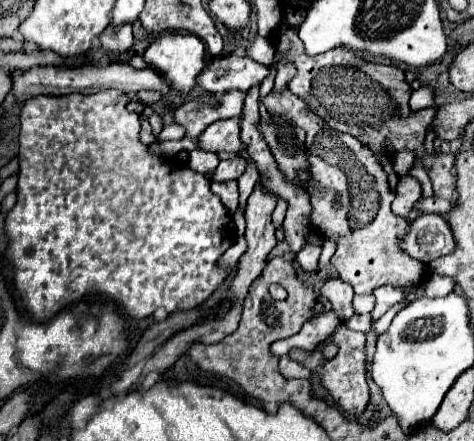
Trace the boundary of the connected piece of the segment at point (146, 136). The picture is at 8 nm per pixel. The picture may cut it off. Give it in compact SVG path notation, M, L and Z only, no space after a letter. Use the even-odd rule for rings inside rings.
M149 106L141 112L141 142L143 142L143 144L157 142L157 136L153 136L151 126L149 126L149 116L151 116L151 114L153 114L153 110L151 110Z

